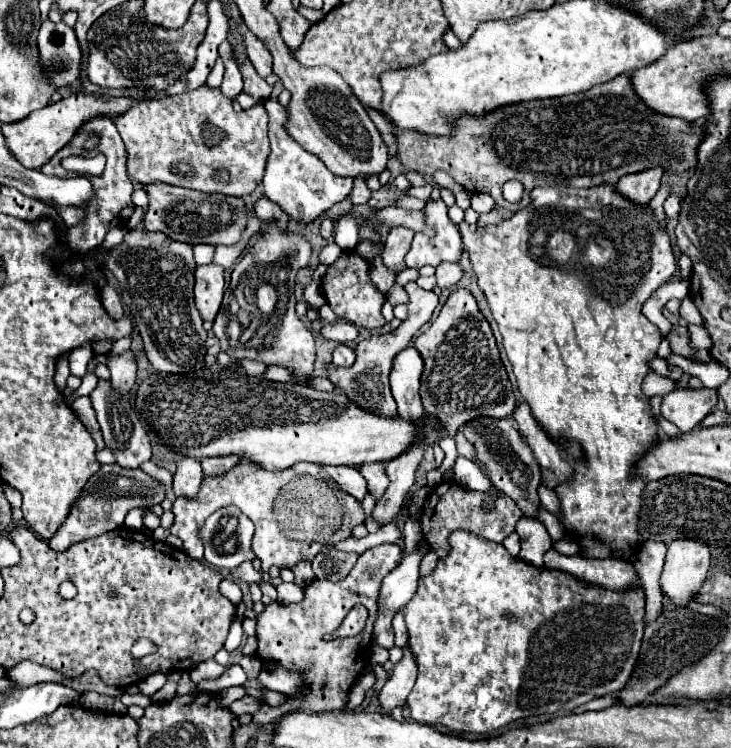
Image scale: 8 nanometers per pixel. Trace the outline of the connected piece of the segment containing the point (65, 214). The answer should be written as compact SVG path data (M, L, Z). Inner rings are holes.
M69 207L66 209L56 209L57 213L61 216L67 227L76 225L84 221L84 212L79 208Z

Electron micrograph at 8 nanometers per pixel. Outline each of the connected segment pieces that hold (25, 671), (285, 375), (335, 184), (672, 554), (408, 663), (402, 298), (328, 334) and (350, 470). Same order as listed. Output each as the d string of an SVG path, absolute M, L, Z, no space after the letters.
M22 661L18 663L14 669L8 669L8 679L20 687L26 687L26 685L34 685L34 683L40 683L40 681L56 681L60 683L62 677L60 673L54 673L52 669L46 669L44 665L38 665L38 663L32 663L32 661Z
M268 367L264 373L262 373L262 377L266 377L266 379L270 379L270 381L292 381L292 373L290 371L286 371L286 369L282 369L282 367Z
M266 101L266 111L270 113L270 155L266 163L266 173L262 179L264 195L274 201L292 221L296 223L312 223L324 211L328 211L334 203L346 199L352 191L352 183L348 177L338 177L330 173L326 167L320 165L318 157L306 153L284 129L286 123L286 109L276 101Z
M672 541L666 551L666 563L660 577L660 589L664 597L670 599L670 605L676 609L686 607L700 591L706 581L706 573L710 567L710 547L700 541Z
M404 645L404 655L402 659L394 665L392 675L388 677L386 685L380 691L380 705L386 711L392 711L396 705L406 705L406 697L410 695L414 681L416 681L416 673L418 673L418 665L416 659L410 651L408 645Z
M394 285L390 291L388 291L388 301L392 303L392 305L400 305L400 303L408 303L408 293L404 291L404 287L400 287L400 285Z
M338 321L334 324L323 326L321 334L324 338L338 342L350 342L358 336L358 329L351 323Z
M322 467L338 485L342 491L350 493L352 497L356 497L358 501L364 499L368 487L366 487L366 479L362 477L362 473L356 467Z

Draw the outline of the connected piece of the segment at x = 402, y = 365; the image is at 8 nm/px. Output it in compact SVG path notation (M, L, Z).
M414 347L402 349L392 363L390 371L390 389L398 405L398 415L402 419L422 421L422 401L418 397L422 375L422 357Z

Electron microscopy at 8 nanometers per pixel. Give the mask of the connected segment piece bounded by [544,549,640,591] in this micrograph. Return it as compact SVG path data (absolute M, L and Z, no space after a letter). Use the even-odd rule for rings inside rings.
M550 549L544 557L544 567L566 571L592 585L600 585L614 591L622 591L640 583L640 577L634 573L630 561L622 557L606 557L606 559L590 559L590 557L586 559L584 555L566 557L556 549Z

